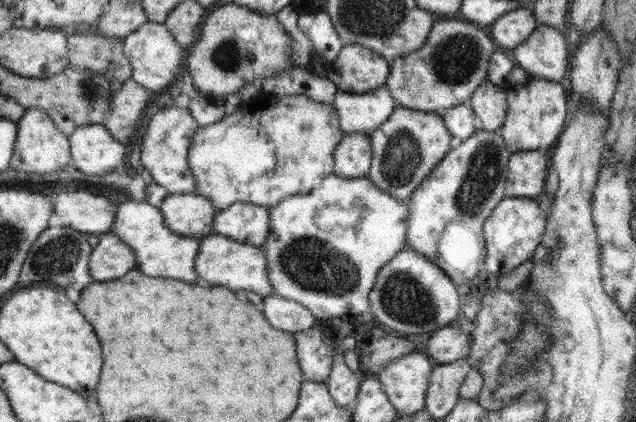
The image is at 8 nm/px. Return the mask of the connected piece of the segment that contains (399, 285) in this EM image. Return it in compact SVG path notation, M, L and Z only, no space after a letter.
M412 249L400 251L378 273L369 293L373 317L400 334L432 333L462 319L456 285L428 259Z

